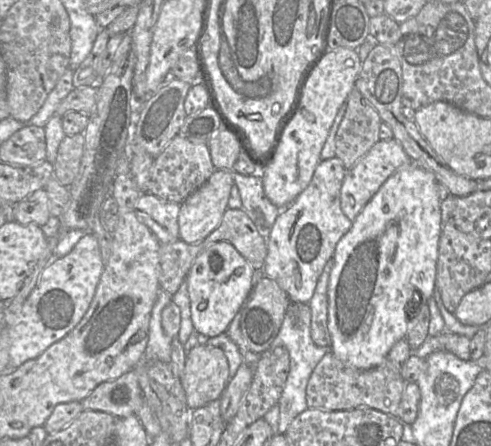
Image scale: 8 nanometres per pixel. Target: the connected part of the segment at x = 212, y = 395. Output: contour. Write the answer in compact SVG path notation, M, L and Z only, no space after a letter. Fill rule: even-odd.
M209 344L187 349L185 368L179 380L188 408L194 410L219 400L231 377L223 350Z

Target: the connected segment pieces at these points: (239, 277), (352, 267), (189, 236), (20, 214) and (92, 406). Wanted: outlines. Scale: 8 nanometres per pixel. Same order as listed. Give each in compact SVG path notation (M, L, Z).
M227 241L215 242L197 256L186 278L195 331L208 337L226 333L254 288L254 270Z
M415 162L400 167L380 187L352 221L351 229L339 240L331 263L327 285L330 351L340 361L358 369L371 369L387 360L393 345L405 338L409 313L415 314L413 294L420 302L433 297L438 245L443 227L441 189L435 175Z
M216 169L183 203L178 216L180 238L190 244L206 239L220 224L234 181L230 171Z
M39 189L14 205L13 220L27 225L30 223L44 226L51 214L45 189Z
M132 369L115 380L99 384L80 403L85 410L106 412L123 418L132 414L138 416L143 402L137 372Z

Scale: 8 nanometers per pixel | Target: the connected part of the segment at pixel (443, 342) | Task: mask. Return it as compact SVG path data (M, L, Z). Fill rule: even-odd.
M443 331L435 336L428 336L413 353L426 359L436 351L448 351L462 360L470 360L470 340L467 336Z

